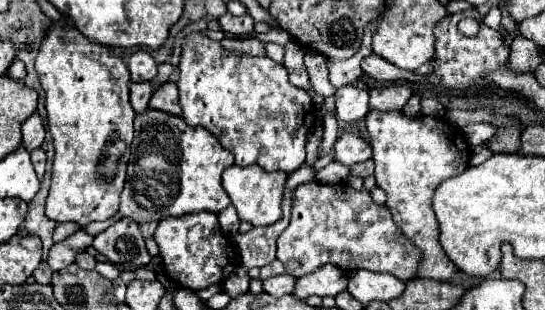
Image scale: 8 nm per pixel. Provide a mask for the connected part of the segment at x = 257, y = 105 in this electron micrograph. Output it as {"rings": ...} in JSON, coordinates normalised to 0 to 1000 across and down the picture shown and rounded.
{"rings":[[[352,106],[334,139],[334,184],[327,223],[334,377],[341,365],[338,390],[352,410],[367,403],[382,416],[404,455],[404,468],[429,500],[433,532],[451,539],[470,526],[484,552],[536,558],[561,519],[561,442],[580,397],[580,339],[558,287],[539,281],[528,261],[528,229],[521,223],[521,210],[499,197],[495,184],[437,177],[429,165],[411,158],[404,139],[382,126],[374,106]]]}

